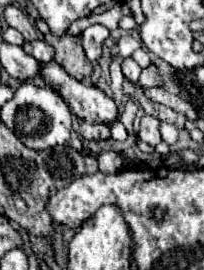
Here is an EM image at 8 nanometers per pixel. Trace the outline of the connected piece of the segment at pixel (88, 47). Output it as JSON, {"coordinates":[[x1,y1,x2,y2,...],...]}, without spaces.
{"coordinates":[[90,25,88,29,82,31,84,53,92,63,96,63,102,57,102,45,104,45,104,39,108,37,110,37,110,31,104,25]]}

